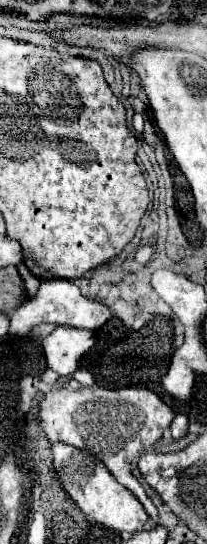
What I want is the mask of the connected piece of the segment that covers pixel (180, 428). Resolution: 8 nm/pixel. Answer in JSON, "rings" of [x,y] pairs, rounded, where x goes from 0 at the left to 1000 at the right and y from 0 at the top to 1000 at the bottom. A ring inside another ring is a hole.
{"rings":[[[855,763],[855,767],[836,770],[836,778],[826,778],[826,800],[836,800],[845,807],[874,807],[874,803],[903,800],[903,785],[913,785],[903,767],[894,767],[894,763]]]}

